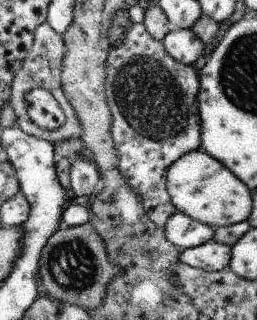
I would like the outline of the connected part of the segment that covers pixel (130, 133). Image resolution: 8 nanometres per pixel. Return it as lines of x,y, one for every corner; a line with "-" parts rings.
134,22
125,40
118,47
112,46
107,72
105,94
113,114
118,169
140,199
148,219
164,227
177,213
167,186
169,170
174,162
203,144
200,73
173,60
162,41
152,38
143,23

